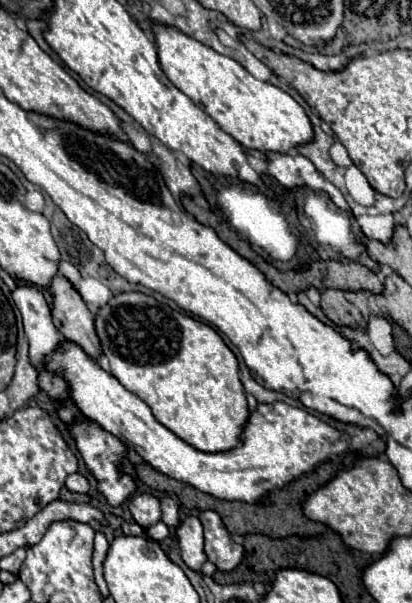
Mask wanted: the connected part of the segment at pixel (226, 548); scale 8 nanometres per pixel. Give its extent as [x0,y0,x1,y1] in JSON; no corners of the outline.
[199,510,245,570]

